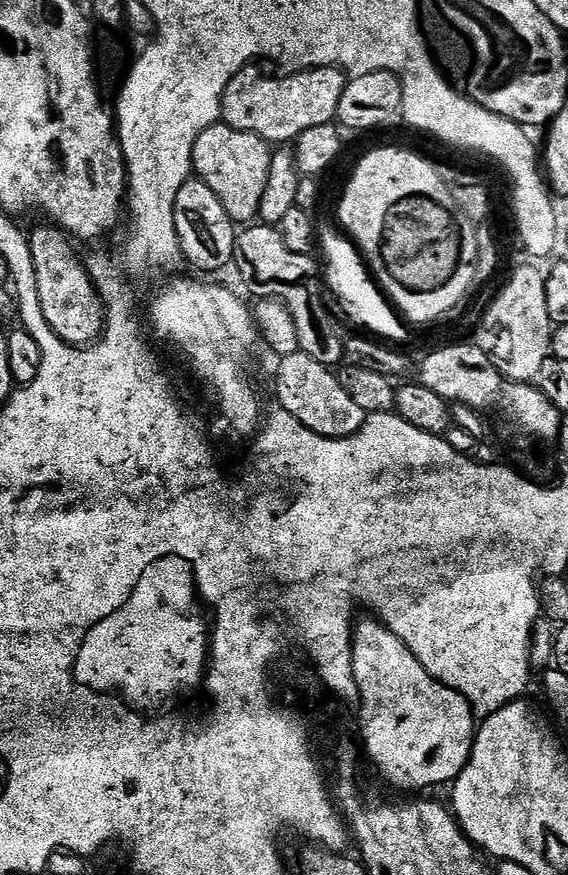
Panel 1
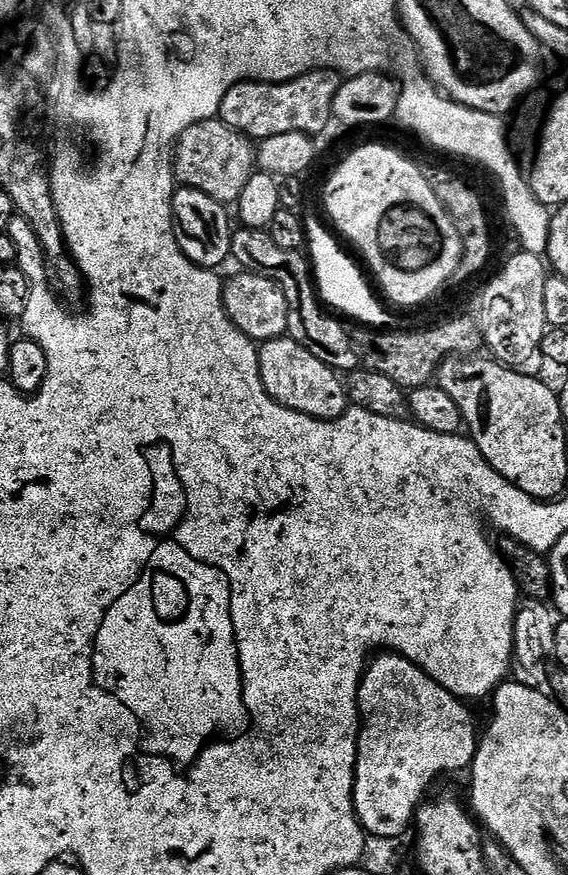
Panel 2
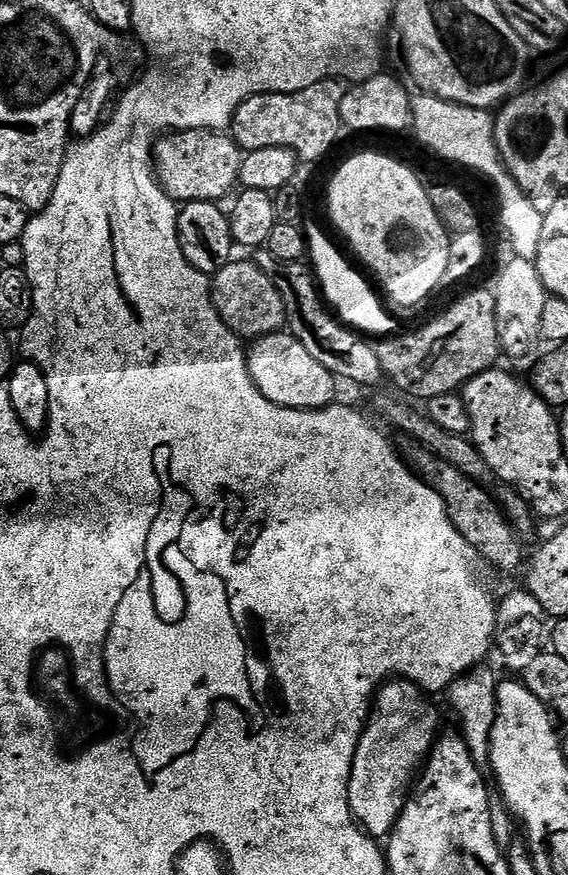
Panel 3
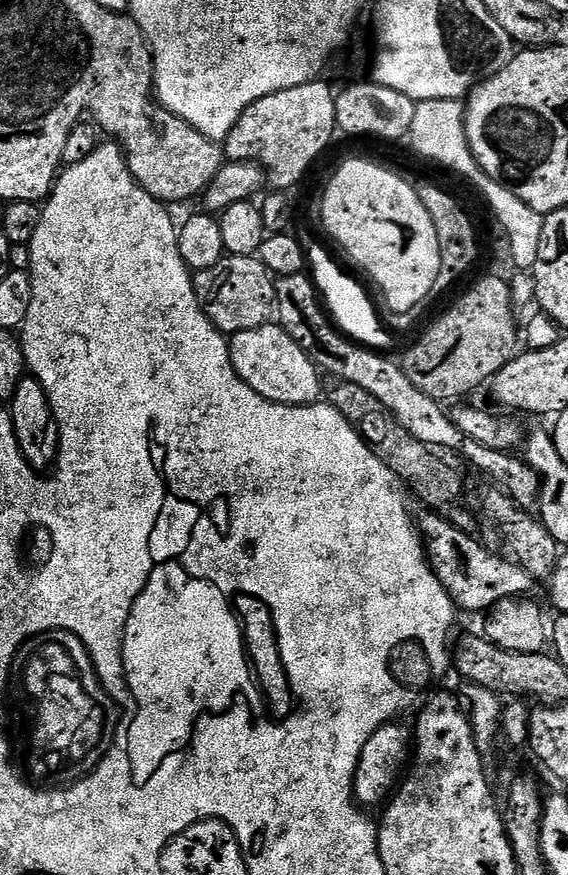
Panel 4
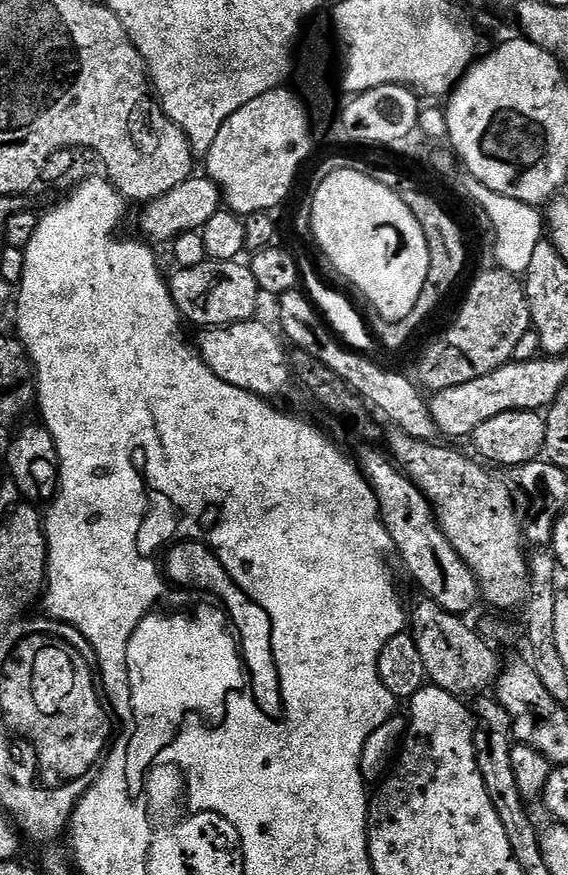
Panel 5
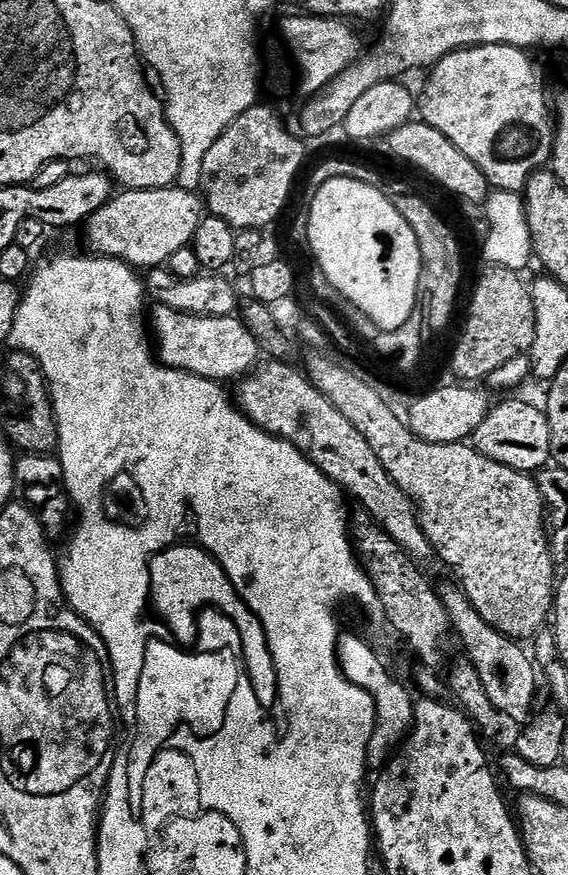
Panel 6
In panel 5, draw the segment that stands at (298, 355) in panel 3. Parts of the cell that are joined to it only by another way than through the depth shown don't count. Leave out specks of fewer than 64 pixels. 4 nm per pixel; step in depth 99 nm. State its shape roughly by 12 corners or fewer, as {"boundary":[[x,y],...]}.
{"boundary":[[260,318],[209,328],[198,350],[256,396],[287,390],[289,349]]}

